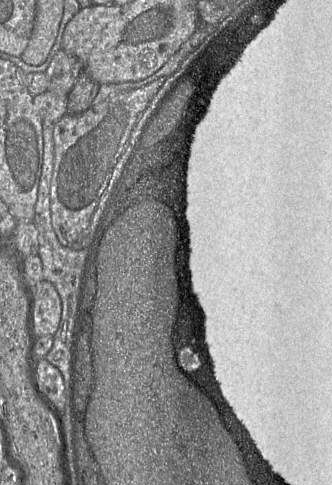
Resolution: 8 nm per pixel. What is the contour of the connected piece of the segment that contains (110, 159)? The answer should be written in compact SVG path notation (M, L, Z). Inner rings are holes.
M189 37L176 53L147 78L100 85L86 111L78 115L66 114L54 124L50 215L54 233L63 246L74 250L92 247L106 201L144 124L173 82L203 48L192 52Z

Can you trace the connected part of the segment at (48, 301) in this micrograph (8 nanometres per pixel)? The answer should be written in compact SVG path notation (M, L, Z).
M46 280L40 281L34 292L34 331L38 337L53 336L61 319L62 305L59 294L55 286Z

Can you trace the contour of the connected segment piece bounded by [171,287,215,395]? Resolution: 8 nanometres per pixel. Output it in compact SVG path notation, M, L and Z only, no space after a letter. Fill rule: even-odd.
M192 287L181 288L178 293L178 307L171 329L171 345L177 368L188 375L194 384L210 395L215 393L215 385L211 379L211 359L204 340L205 318Z

